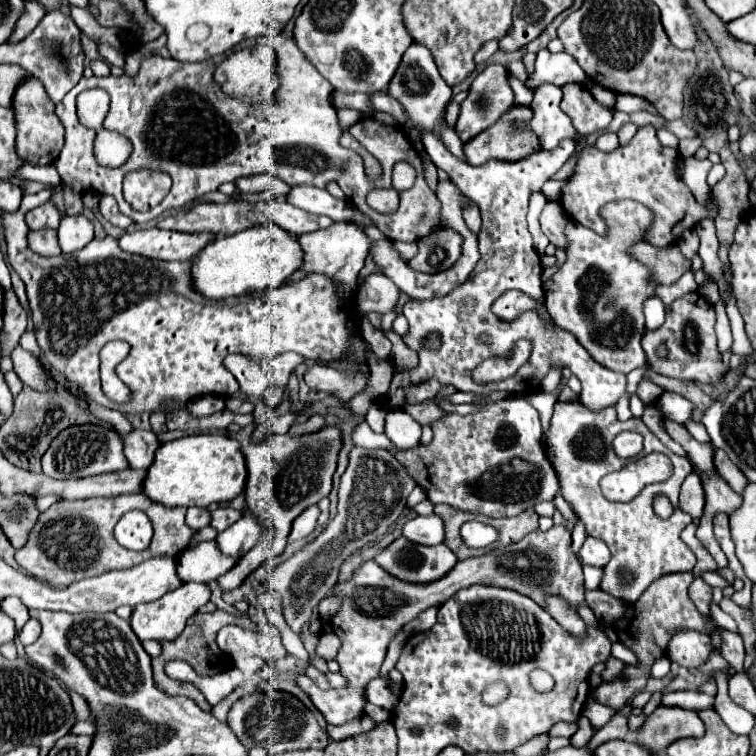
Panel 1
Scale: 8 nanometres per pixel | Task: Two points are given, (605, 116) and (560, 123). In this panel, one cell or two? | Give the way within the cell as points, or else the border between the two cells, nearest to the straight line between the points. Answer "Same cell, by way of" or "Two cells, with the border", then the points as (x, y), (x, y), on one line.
Two cells, with the border (562, 88), (562, 101), (560, 104), (561, 109), (571, 118), (573, 127), (577, 129), (577, 133), (579, 133), (579, 135), (584, 136)

